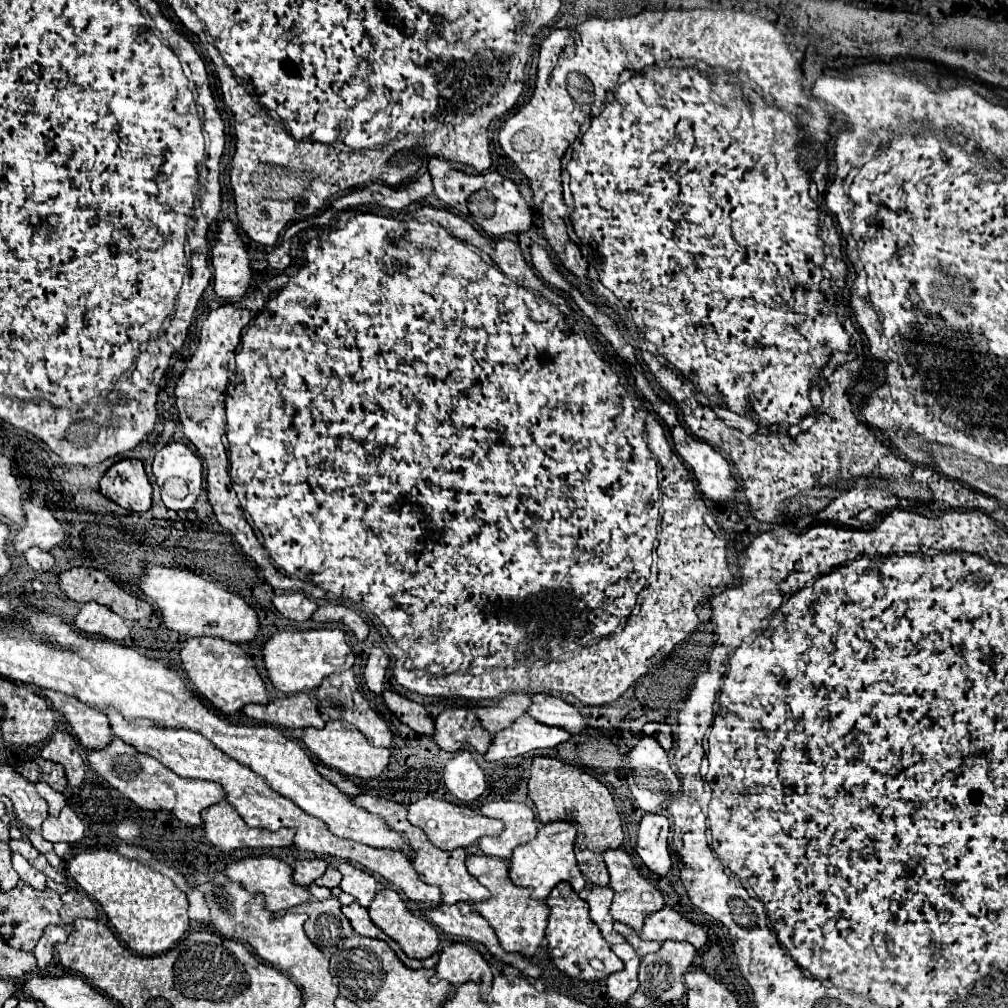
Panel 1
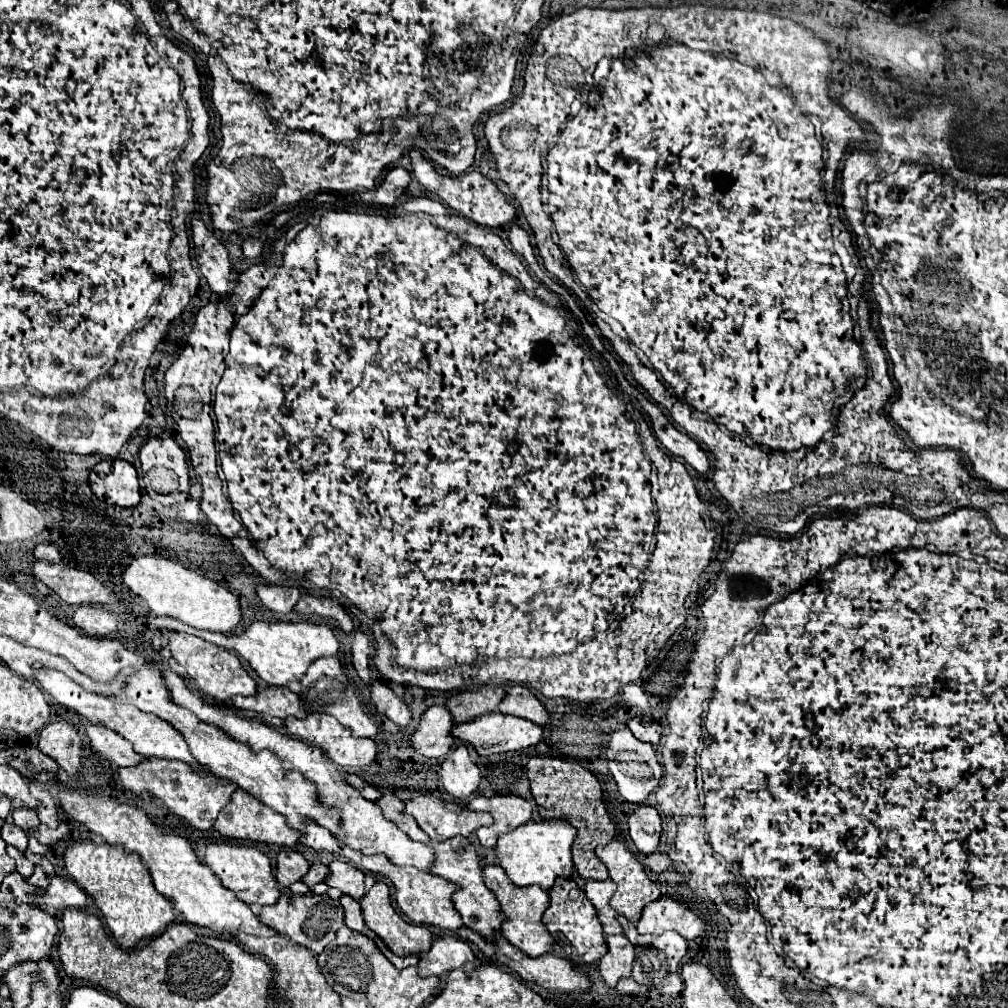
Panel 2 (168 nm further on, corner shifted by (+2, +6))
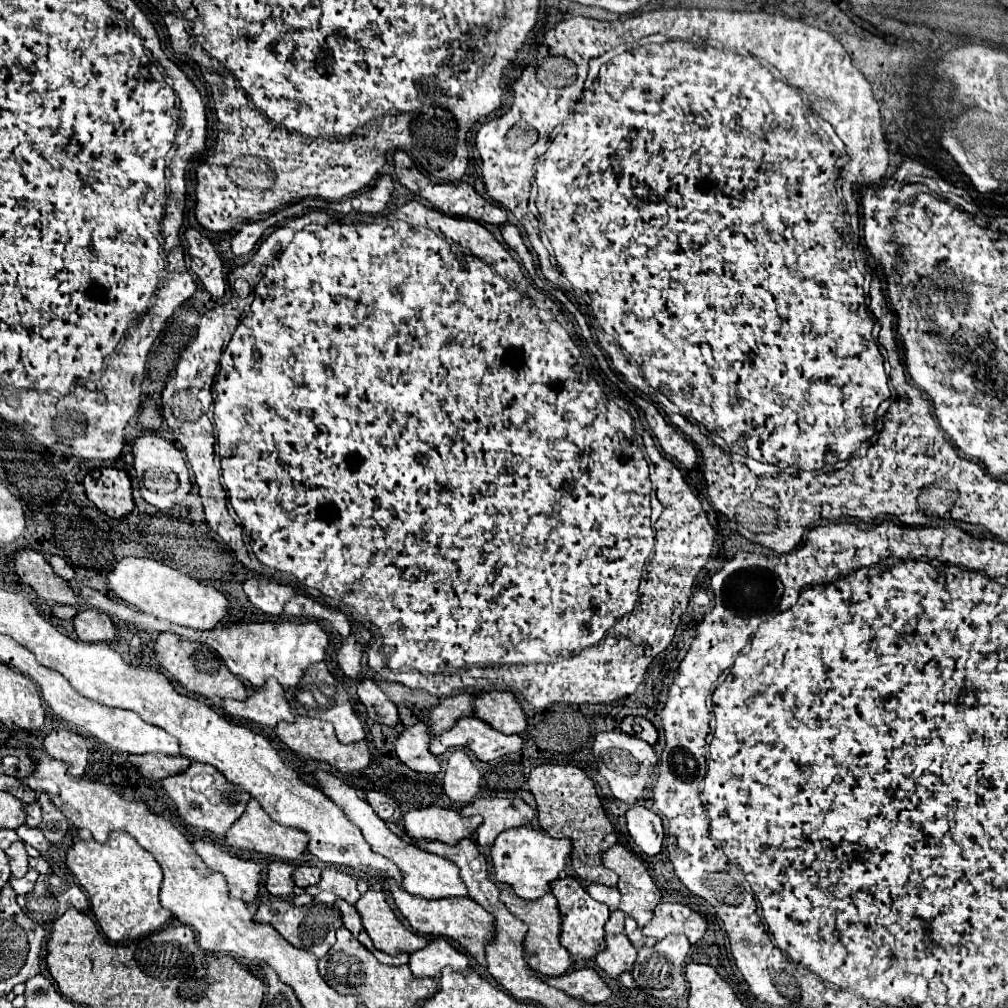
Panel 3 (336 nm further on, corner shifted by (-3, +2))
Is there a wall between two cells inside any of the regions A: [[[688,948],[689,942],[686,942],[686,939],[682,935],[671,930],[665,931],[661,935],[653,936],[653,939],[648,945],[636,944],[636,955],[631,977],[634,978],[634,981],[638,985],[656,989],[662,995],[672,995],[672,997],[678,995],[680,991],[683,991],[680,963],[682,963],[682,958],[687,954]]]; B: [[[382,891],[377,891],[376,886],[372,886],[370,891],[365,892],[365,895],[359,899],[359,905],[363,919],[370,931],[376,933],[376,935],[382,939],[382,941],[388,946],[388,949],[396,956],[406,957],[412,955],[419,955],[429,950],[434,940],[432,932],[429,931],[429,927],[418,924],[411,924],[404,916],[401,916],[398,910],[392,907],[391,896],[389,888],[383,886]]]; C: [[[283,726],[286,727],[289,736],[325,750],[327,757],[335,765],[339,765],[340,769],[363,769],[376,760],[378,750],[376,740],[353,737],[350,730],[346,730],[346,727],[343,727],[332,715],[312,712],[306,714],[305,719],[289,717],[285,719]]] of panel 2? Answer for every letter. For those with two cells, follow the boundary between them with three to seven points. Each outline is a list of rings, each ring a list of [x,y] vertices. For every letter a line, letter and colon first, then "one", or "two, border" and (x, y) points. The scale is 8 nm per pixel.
A: one
B: one
C: one

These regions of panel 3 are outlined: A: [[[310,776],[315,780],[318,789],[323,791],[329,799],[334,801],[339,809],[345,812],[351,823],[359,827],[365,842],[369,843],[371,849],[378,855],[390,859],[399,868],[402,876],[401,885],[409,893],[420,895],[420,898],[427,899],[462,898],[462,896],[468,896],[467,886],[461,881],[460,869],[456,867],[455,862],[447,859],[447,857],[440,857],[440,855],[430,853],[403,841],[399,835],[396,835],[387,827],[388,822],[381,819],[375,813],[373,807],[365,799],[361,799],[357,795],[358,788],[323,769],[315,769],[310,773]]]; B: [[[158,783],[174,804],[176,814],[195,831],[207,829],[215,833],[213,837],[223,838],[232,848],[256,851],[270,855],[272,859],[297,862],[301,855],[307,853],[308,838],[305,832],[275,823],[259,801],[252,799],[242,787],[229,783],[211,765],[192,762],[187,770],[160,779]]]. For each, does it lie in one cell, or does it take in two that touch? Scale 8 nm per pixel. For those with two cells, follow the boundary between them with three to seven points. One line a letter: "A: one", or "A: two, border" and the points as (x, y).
A: one
B: two, border (251, 799), (226, 830), (223, 837)

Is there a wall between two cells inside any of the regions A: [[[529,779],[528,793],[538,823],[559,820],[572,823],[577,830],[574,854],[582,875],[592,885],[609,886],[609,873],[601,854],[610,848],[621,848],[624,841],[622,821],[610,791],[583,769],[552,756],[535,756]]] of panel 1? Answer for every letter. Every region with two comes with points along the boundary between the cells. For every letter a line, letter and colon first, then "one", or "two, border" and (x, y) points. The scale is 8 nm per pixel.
A: one

